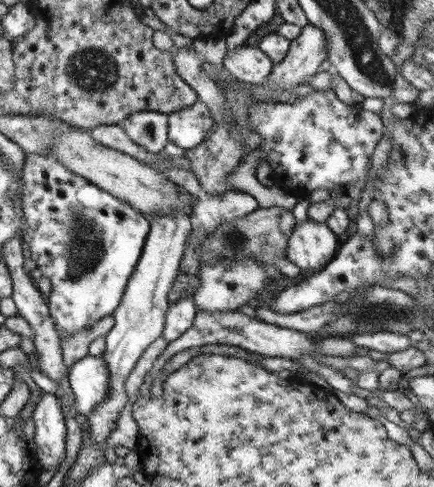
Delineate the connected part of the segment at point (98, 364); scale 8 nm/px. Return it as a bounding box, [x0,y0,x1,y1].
[67,355,109,416]

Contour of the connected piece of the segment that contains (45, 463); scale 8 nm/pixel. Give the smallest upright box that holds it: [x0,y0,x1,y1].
[30,392,66,471]

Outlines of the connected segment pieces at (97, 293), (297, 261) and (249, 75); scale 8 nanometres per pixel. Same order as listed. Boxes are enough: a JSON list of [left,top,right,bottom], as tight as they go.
[[20,153,149,334],[285,219,338,275],[221,45,273,85]]

